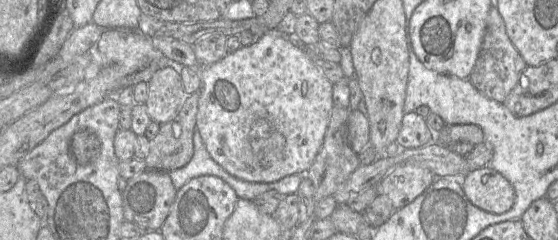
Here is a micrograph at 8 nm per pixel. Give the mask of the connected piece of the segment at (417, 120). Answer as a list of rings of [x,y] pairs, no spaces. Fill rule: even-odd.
[[[416,112],[406,113],[396,143],[405,149],[415,149],[436,141],[436,134],[428,127],[426,119]]]

